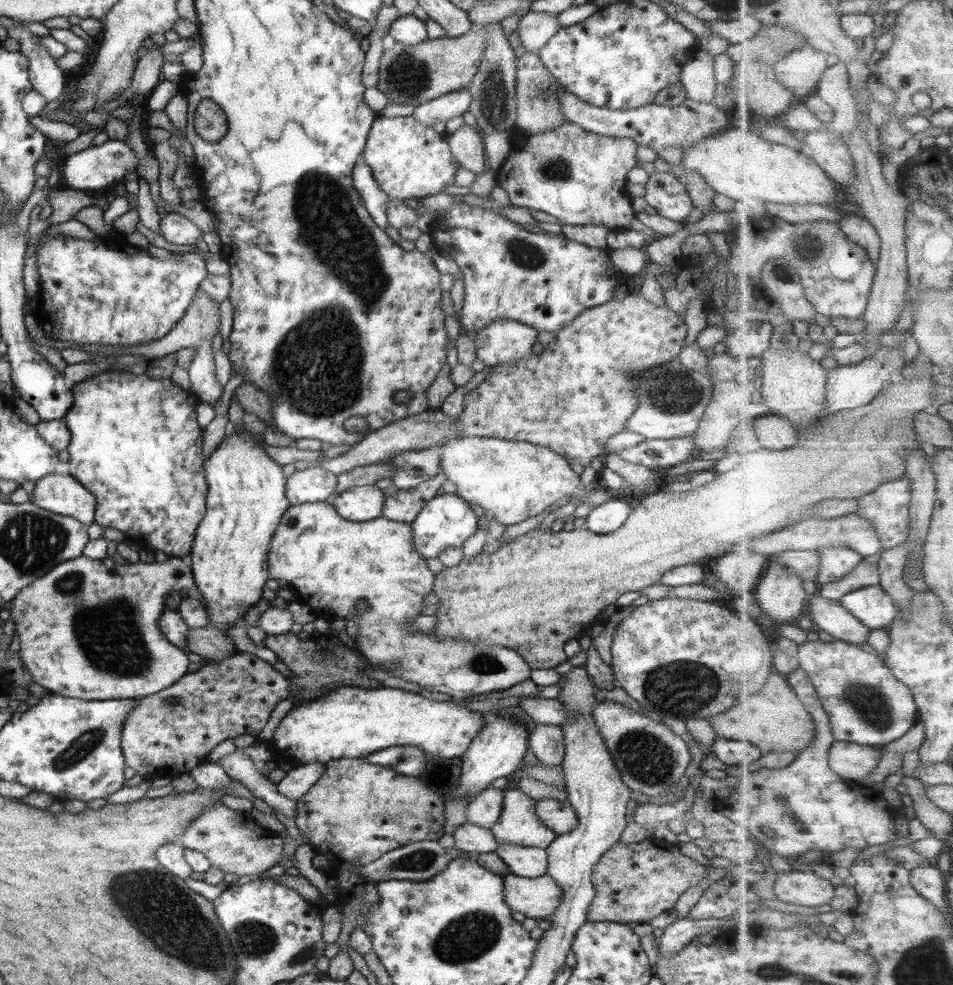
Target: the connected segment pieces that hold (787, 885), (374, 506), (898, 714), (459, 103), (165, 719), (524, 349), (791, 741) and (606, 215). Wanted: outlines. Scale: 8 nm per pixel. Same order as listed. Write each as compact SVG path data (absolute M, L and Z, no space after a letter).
M789 869L777 881L775 892L777 904L800 904L817 907L831 905L837 895L837 887L832 880L818 876L812 870Z
M376 485L358 486L334 494L330 502L342 518L364 522L382 517L385 497Z
M819 639L808 640L799 646L797 654L801 658L802 668L810 675L823 699L825 709L831 716L837 741L872 745L883 749L885 746L896 743L896 740L903 739L908 732L912 731L912 728L922 722L915 692L895 675L887 659L882 660L866 652L864 648L860 648L860 645L839 639L832 642Z
M468 87L459 91L433 98L417 106L412 118L424 126L432 127L438 122L451 121L467 112L472 104L472 95Z
M236 652L232 657L226 658L222 661L210 661L206 662L200 668L193 673L186 673L180 680L177 680L172 686L164 688L164 690L155 692L154 694L140 697L135 699L135 703L130 707L131 711L127 712L126 720L124 720L124 726L122 726L121 735L121 749L125 758L126 766L130 766L135 770L135 774L140 776L156 776L163 777L177 777L184 773L190 773L191 770L207 760L210 751L216 748L220 742L224 742L227 738L234 738L240 735L252 735L257 738L258 734L264 729L268 720L270 719L270 713L281 700L286 700L290 694L289 677L280 673L274 669L274 666L264 660L260 660L258 656L254 654Z
M510 319L495 320L476 330L477 358L487 367L506 364L514 360L526 360L532 356L532 346L539 330Z
M776 671L768 684L754 696L742 696L726 712L709 716L714 734L722 740L734 740L758 746L767 755L772 752L804 752L816 739L816 722L807 704L791 685L788 676Z
M566 123L554 131L530 135L526 147L512 146L510 155L497 172L497 184L506 190L514 206L547 212L563 224L590 226L601 224L607 232L622 233L630 229L636 216L627 192L627 175L637 166L636 142L630 138L611 138L586 132L573 123Z

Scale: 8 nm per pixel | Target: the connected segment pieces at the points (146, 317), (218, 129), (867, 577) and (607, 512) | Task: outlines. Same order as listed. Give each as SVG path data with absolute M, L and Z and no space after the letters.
M47 230L43 231L40 236L40 244L36 246L36 264L39 274L39 295L38 308L32 311L35 322L44 330L47 338L54 340L62 340L62 342L72 342L72 344L102 344L120 346L133 346L138 344L148 344L148 342L162 338L167 335L175 326L176 323L184 316L190 303L193 301L195 290L198 285L209 274L206 268L206 262L202 260L198 254L184 253L178 256L176 261L160 260L156 257L146 254L140 248L127 250L112 250L108 248L104 241L90 242L90 240L78 240L68 235L47 235Z
M210 99L200 101L193 117L196 134L208 142L218 142L228 133L228 119L222 108Z
M864 559L844 580L831 586L819 586L818 594L841 602L852 592L881 584L882 570L880 570L878 563L868 562Z
M612 498L607 503L592 509L586 517L584 528L598 534L614 532L626 522L631 510L627 501Z

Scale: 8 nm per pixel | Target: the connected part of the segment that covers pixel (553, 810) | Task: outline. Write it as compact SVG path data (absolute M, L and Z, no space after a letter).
M539 799L536 801L535 811L537 817L557 835L572 832L572 829L576 828L579 823L575 810L567 800Z

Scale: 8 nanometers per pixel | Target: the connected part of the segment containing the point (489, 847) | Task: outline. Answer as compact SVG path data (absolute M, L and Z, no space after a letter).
M464 823L451 834L455 846L470 854L496 852L497 840L491 829L485 829L472 823Z

